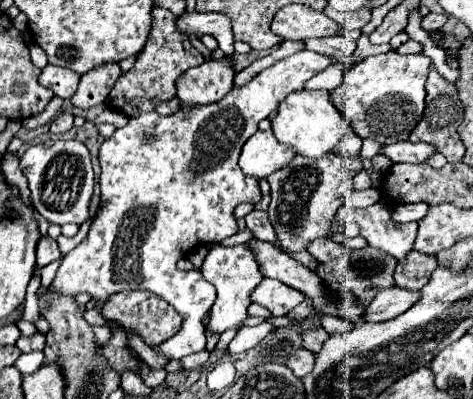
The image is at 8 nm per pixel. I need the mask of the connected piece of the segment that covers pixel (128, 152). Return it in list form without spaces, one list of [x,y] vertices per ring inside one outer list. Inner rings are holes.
[[[302,50],[298,54],[274,62],[270,68],[258,72],[244,86],[232,86],[232,90],[218,102],[186,106],[172,116],[160,116],[154,110],[132,116],[124,128],[118,128],[100,146],[98,160],[102,168],[102,202],[96,218],[92,220],[88,236],[62,258],[62,264],[54,278],[54,292],[62,292],[64,296],[88,292],[92,298],[98,300],[100,308],[110,294],[138,288],[148,290],[172,304],[176,312],[184,316],[182,330],[156,350],[172,360],[202,352],[206,348],[202,318],[212,308],[216,290],[208,280],[204,280],[200,272],[178,270],[176,262],[186,256],[188,250],[206,244],[206,240],[224,240],[238,232],[234,208],[240,202],[258,204],[262,198],[258,180],[254,176],[246,176],[238,166],[242,146],[258,130],[258,122],[268,118],[276,110],[278,102],[282,102],[292,90],[302,90],[306,80],[310,80],[326,66],[330,66],[328,58]]]

